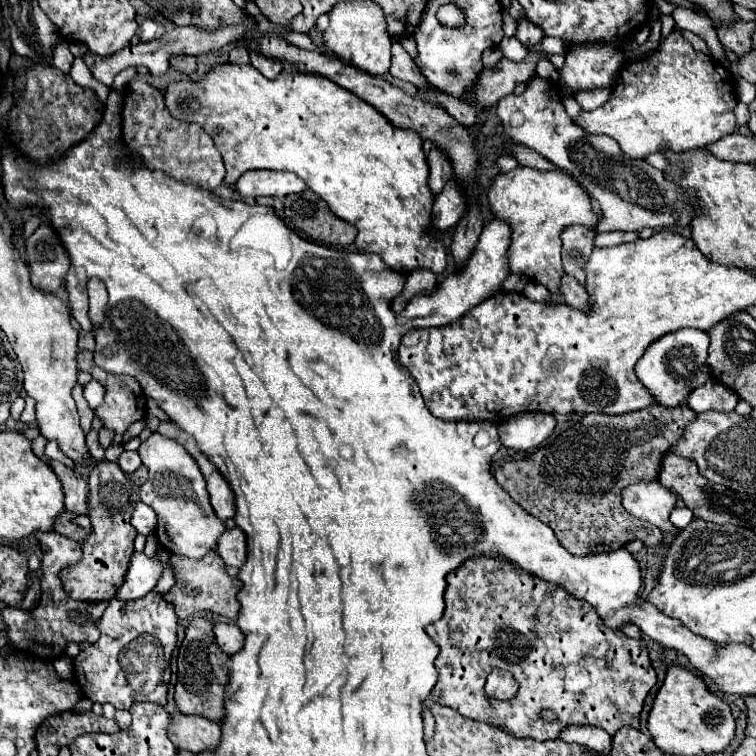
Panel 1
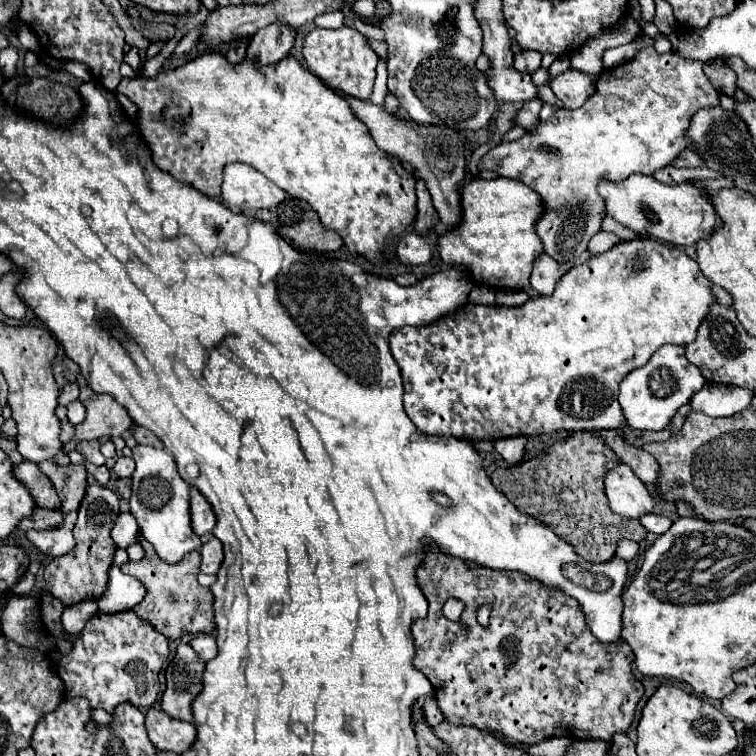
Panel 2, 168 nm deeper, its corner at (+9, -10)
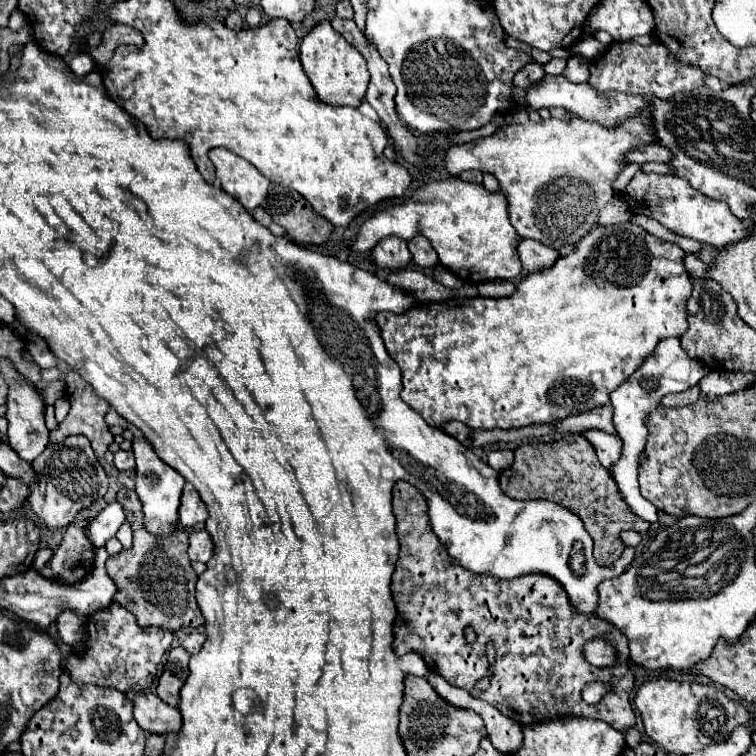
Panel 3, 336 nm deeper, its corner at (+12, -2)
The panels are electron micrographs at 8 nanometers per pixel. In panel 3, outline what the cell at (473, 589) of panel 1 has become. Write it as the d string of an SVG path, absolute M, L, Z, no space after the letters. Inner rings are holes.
M396 482L394 486L394 514L396 514L396 534L400 538L400 560L396 564L394 576L392 576L392 598L398 610L396 622L394 622L394 646L392 650L402 656L410 650L418 652L428 668L444 678L452 686L466 688L476 698L482 698L496 706L502 714L516 720L520 726L528 726L540 720L556 718L556 716L586 716L602 720L610 726L614 726L620 732L626 732L636 724L636 714L630 704L630 694L634 690L634 674L628 668L628 640L624 634L620 634L616 628L612 628L608 622L588 616L588 614L576 614L572 610L572 604L564 592L564 588L544 574L528 574L518 576L512 580L498 580L494 576L480 576L472 574L470 570L462 568L458 562L450 558L444 544L436 538L430 522L428 522L428 502L420 494L416 486L410 482ZM464 628L472 628L476 632L476 640L470 644L464 638ZM602 636L608 638L616 650L618 650L618 664L614 668L596 668L588 664L582 656L582 646L594 638ZM492 642L496 650L494 666L490 668L488 656L486 656L486 644ZM492 670L490 686L486 690L476 690L476 682L482 680ZM588 682L608 682L614 686L614 692L604 696L600 704L592 706L586 704L580 696L582 686Z

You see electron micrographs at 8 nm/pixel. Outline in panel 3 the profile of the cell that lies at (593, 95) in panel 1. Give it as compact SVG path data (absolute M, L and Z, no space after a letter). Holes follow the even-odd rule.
M572 56L568 58L568 66L564 70L564 76L570 80L570 82L586 82L590 72L588 72L588 62L580 56Z

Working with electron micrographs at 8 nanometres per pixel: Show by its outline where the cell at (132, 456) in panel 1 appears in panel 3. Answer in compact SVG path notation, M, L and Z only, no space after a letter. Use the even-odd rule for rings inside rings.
M124 450L116 452L114 454L114 466L118 470L132 470L134 468L134 454L132 452L124 452Z

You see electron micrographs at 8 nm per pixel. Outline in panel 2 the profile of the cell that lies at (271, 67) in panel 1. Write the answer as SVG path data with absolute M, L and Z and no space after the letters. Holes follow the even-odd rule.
M267 26L259 30L251 40L247 48L247 58L255 62L257 66L263 64L275 64L281 62L285 56L289 56L289 50L293 48L297 32L287 26Z

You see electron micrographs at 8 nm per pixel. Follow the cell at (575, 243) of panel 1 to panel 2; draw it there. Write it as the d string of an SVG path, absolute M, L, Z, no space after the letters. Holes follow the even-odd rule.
M645 48L645 50L641 50L633 60L629 60L629 62L625 62L625 64L619 64L619 66L615 66L615 68L605 70L605 72L599 76L599 80L597 80L597 90L595 90L595 94L593 94L579 110L565 110L565 108L561 108L561 110L555 112L547 122L541 122L535 132L523 134L523 136L521 136L519 140L515 140L515 142L497 144L495 148L491 148L491 150L479 160L479 170L483 170L483 168L495 170L499 176L519 180L519 182L527 184L529 188L533 188L533 190L545 200L545 214L543 214L541 220L537 222L537 234L539 234L539 238L541 238L541 242L543 242L543 246L545 246L545 252L547 252L551 258L557 258L557 262L571 262L571 260L575 260L575 258L581 256L581 252L587 248L589 240L601 230L601 218L603 218L605 210L603 210L603 200L601 200L601 196L599 196L597 190L595 190L595 188L597 188L597 180L599 180L599 178L607 178L607 180L617 182L617 180L625 180L627 176L631 176L631 174L635 174L635 172L637 172L637 174L653 174L655 170L669 166L669 164L681 154L681 150L691 148L691 142L687 142L687 122L691 122L691 118L693 118L695 112L699 112L701 108L707 108L707 106L719 106L719 92L711 86L709 78L705 76L705 72L703 72L703 62L683 58L683 56L679 56L677 52L659 54L655 48ZM541 146L553 146L557 152L553 152L553 154L551 154L551 152L543 152Z

